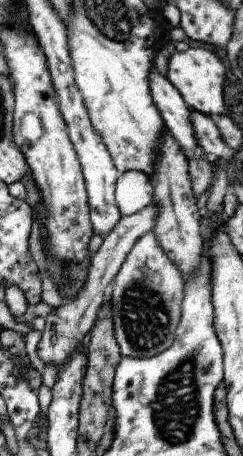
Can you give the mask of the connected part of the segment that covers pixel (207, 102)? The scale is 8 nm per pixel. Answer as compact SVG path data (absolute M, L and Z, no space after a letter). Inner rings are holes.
M189 47L186 51L175 50L168 60L166 77L192 110L216 119L227 111L224 104L226 69L220 58L208 50L210 49L202 47Z

